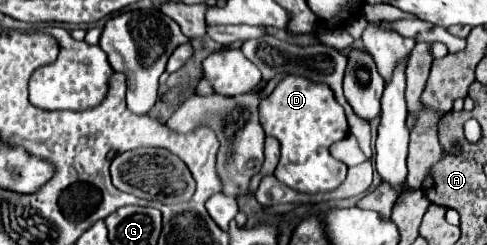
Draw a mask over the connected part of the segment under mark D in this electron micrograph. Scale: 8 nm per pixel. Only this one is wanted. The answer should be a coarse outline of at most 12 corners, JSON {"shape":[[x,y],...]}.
{"shape":[[287,76],[259,104],[281,144],[275,178],[297,192],[335,190],[347,136],[325,84]]}

